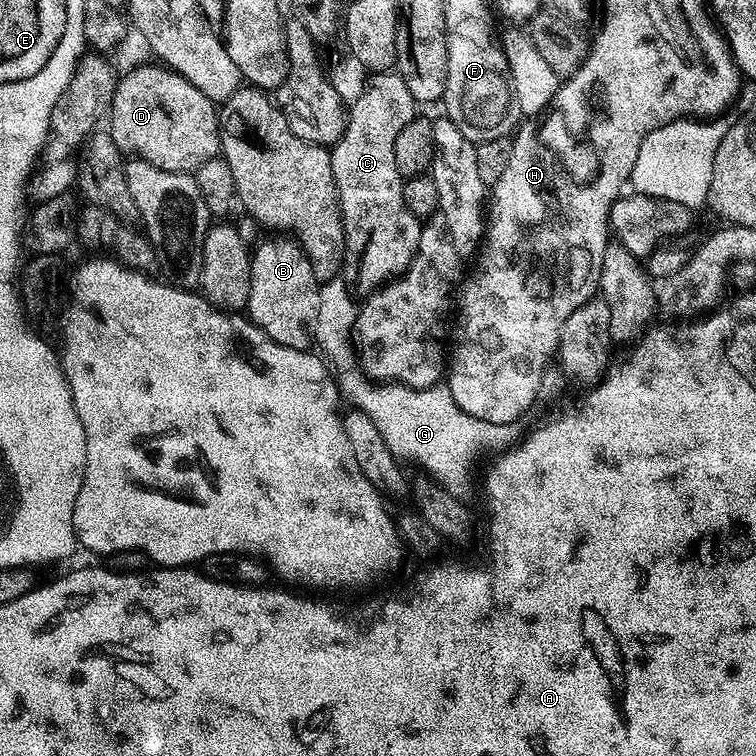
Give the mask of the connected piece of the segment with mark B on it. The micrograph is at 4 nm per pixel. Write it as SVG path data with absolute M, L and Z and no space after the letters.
M284 234L269 236L272 237L269 240L261 239L250 252L252 261L250 262L250 298L246 309L247 315L253 324L257 324L265 334L274 338L274 342L291 348L311 349L316 338L320 284L310 266L310 258L304 252L299 240Z

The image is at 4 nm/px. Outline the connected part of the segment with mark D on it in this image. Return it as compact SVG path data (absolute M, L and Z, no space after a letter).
M151 63L132 68L117 79L106 131L121 152L150 162L158 170L195 173L197 168L220 156L217 105L196 84L186 82L182 74Z

